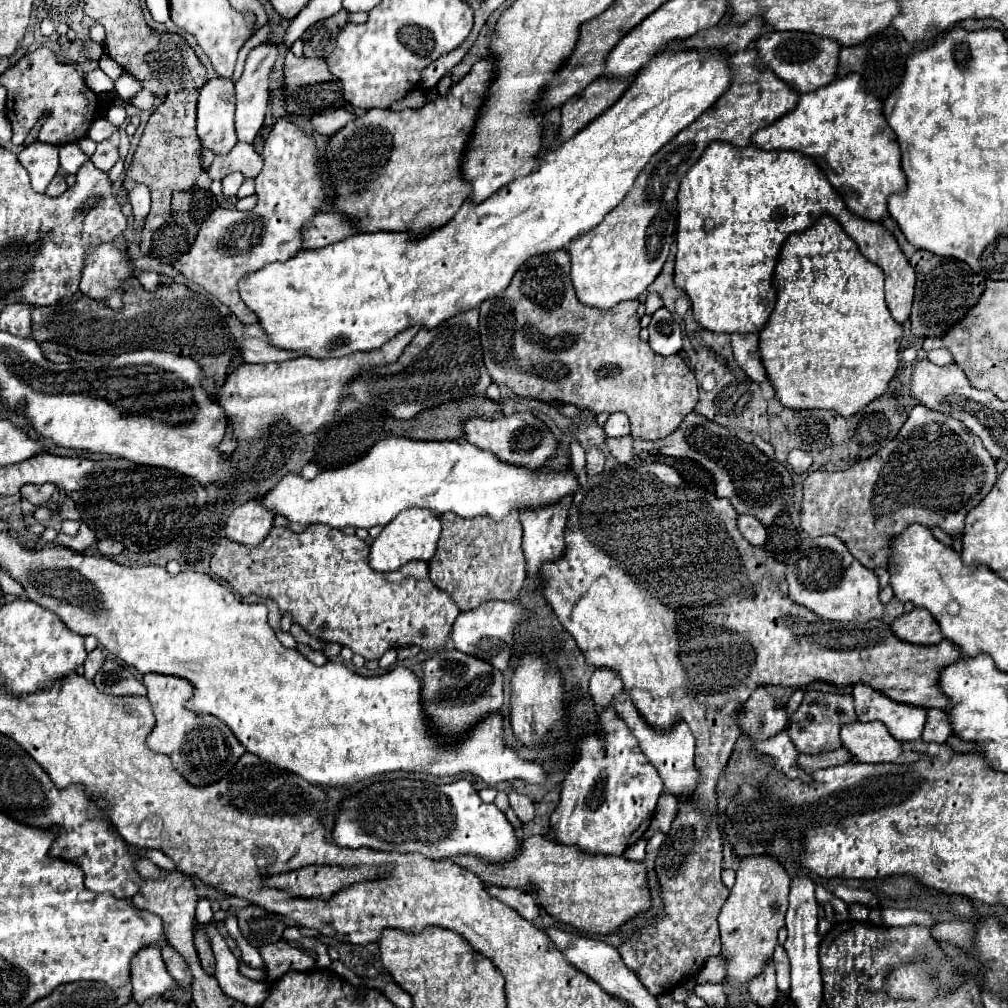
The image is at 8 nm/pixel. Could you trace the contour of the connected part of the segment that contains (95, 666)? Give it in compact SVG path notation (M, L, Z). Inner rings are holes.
M101 649L91 651L91 653L87 655L87 659L85 659L85 677L87 677L87 679L93 679L95 673L101 669L103 661L105 661L105 657L103 657Z

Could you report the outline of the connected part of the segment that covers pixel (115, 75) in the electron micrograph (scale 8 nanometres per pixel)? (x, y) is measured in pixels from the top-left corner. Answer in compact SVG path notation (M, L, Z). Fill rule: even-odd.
M103 53L101 55L101 61L99 61L99 67L113 79L113 81L117 81L125 71L123 71L123 67L117 63L117 61L113 61L107 53Z

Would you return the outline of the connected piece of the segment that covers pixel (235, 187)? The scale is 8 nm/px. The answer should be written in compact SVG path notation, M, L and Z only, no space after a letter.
M231 173L231 175L227 175L227 177L223 179L223 195L225 195L225 197L237 195L237 191L239 191L239 187L241 187L243 181L245 181L245 177L243 177L241 173Z

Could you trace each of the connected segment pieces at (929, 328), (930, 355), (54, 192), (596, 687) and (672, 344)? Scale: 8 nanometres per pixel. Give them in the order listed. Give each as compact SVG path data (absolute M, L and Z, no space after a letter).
M925 249L915 251L909 263L917 275L915 301L911 311L911 333L917 337L941 337L949 327L961 321L963 315L979 301L985 287L985 279L963 261L939 257Z
M947 349L932 350L927 353L927 358L938 366L945 366L953 361L953 357Z
M57 173L57 177L53 177L51 185L45 189L45 195L49 195L49 197L59 197L59 195L61 195L65 189L67 189L67 183L65 183L65 175Z
M597 669L591 677L589 691L591 691L591 697L595 701L595 709L603 709L605 705L609 705L609 701L617 693L623 691L623 683L621 683L621 677L615 671Z
M665 307L653 313L653 319L649 323L649 345L663 357L677 355L683 347L681 327Z

